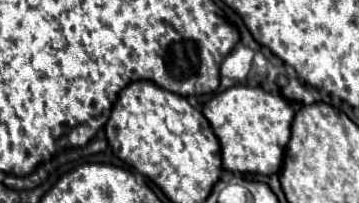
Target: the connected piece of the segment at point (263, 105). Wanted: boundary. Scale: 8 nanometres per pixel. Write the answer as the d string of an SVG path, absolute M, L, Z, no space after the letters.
M231 86L215 94L205 106L203 116L209 120L219 144L221 166L229 172L253 172L253 174L277 174L281 170L283 152L289 142L293 108L279 96L265 92L261 86Z

